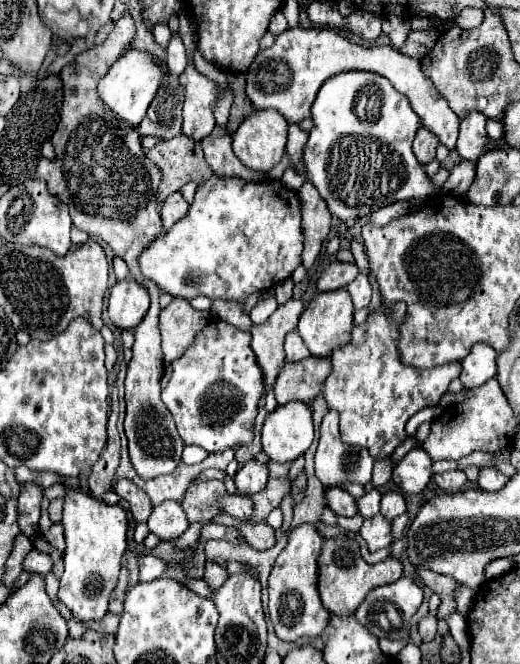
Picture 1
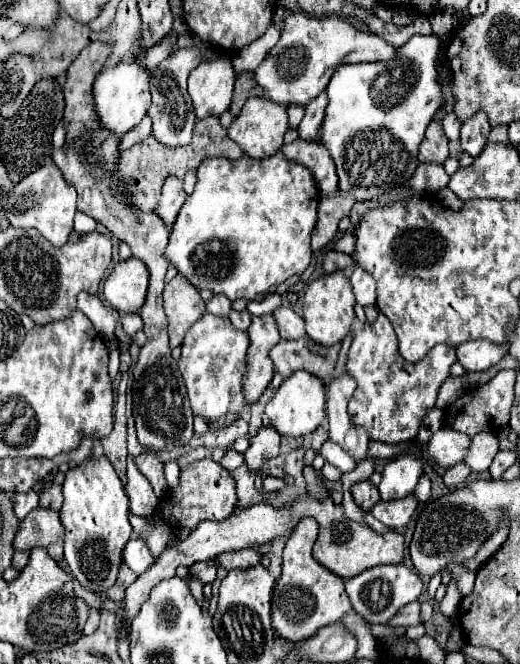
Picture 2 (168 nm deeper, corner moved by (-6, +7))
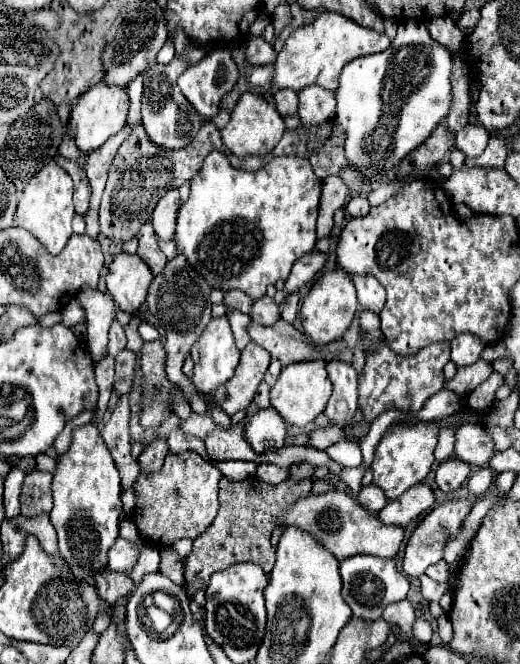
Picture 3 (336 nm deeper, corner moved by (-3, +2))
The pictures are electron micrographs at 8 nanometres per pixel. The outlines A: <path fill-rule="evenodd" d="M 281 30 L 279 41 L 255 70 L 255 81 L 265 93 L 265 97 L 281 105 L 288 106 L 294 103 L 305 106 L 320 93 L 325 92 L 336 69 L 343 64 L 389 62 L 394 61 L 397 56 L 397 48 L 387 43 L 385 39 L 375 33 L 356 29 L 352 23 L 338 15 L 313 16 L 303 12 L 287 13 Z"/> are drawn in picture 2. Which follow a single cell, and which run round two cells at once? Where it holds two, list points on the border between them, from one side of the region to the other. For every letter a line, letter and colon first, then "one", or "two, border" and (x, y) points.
A: one

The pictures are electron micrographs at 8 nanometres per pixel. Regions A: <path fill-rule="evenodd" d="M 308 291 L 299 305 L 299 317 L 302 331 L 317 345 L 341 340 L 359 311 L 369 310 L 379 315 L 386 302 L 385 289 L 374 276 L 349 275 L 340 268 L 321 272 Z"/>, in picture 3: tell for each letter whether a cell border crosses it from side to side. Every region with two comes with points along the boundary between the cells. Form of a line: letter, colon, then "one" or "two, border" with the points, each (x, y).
A: two, border (351, 275), (350, 279), (354, 285), (357, 308), (359, 310)

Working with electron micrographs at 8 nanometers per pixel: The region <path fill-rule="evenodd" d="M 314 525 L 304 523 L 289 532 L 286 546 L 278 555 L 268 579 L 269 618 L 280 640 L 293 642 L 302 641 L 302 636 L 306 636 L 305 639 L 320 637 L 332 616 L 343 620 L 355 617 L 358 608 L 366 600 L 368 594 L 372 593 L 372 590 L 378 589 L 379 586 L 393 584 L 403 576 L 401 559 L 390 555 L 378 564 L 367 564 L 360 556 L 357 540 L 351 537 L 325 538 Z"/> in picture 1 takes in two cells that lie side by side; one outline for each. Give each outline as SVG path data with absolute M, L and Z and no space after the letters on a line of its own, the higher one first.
M304 523L289 532L288 540L270 573L267 586L269 597L269 618L276 636L288 642L320 637L331 620L331 615L319 597L319 564L325 537L315 524Z
M347 538L324 539L324 545L319 564L319 597L323 602L324 608L330 612L333 617L343 620L353 618L357 615L357 610L366 600L372 590L378 589L379 586L393 584L403 576L402 561L390 555L383 562L376 564L367 564L360 556L360 548L357 540Z

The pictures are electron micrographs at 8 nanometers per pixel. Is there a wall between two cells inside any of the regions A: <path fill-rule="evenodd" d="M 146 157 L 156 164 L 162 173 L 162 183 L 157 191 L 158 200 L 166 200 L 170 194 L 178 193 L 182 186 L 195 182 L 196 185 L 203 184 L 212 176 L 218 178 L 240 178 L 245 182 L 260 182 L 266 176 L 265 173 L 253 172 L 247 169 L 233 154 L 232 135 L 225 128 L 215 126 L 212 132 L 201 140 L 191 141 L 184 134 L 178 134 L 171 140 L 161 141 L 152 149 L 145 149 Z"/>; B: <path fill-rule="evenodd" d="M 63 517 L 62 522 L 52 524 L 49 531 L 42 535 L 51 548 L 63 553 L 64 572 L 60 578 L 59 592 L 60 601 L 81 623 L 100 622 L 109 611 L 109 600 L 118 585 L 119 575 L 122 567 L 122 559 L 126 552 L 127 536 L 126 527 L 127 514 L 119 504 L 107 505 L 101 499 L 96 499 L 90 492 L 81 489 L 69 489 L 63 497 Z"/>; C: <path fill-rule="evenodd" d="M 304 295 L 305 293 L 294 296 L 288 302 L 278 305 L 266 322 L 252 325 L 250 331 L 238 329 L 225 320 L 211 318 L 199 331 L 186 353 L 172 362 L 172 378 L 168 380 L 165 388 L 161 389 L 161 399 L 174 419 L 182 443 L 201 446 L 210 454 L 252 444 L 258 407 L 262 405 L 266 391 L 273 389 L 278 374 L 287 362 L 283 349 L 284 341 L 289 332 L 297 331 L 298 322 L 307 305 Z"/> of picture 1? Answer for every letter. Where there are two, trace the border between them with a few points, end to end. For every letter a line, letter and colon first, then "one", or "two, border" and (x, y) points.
A: two, border (201, 142), (203, 158), (213, 175)
B: two, border (61, 523), (65, 546), (63, 553)
C: two, border (249, 331), (250, 347), (262, 372), (264, 386), (267, 389)

